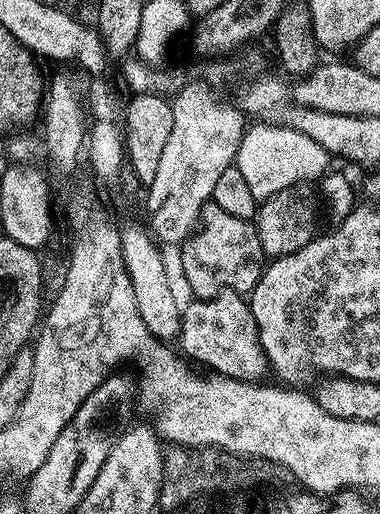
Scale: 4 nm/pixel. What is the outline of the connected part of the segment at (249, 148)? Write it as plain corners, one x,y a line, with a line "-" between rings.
251,125
246,127
233,165
249,183
256,200
273,196
290,186
314,183
328,173
329,155
325,148
321,148
321,144
317,144
317,140
309,140
309,136
297,132
292,126

